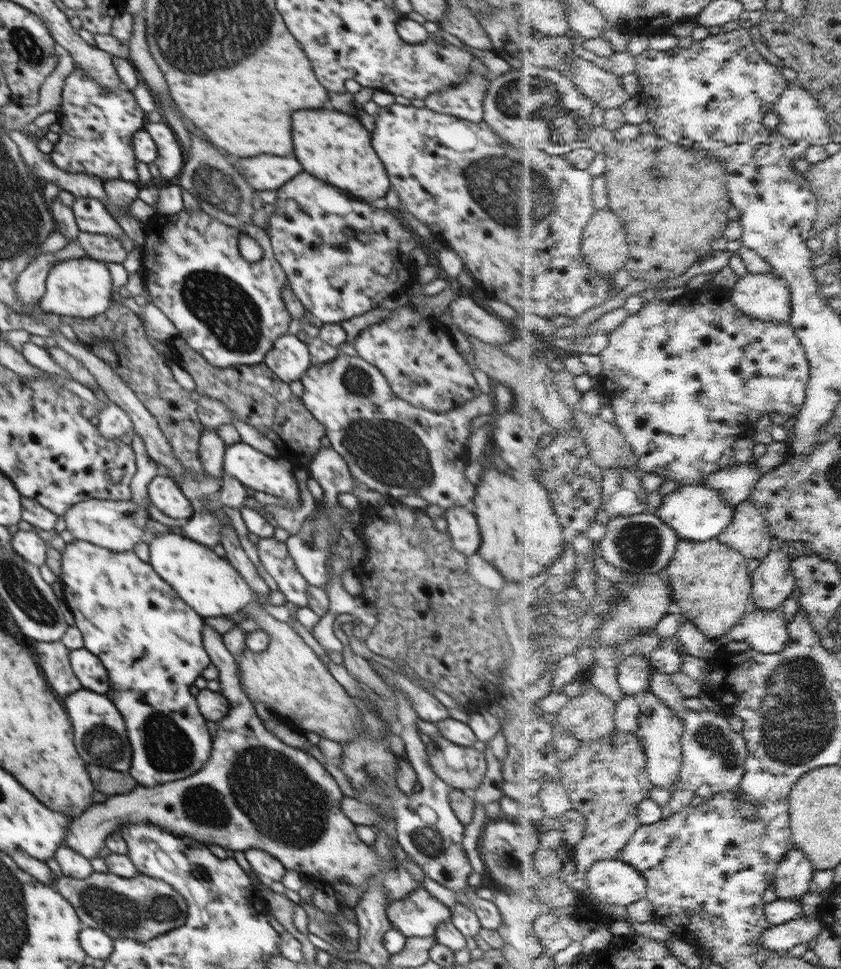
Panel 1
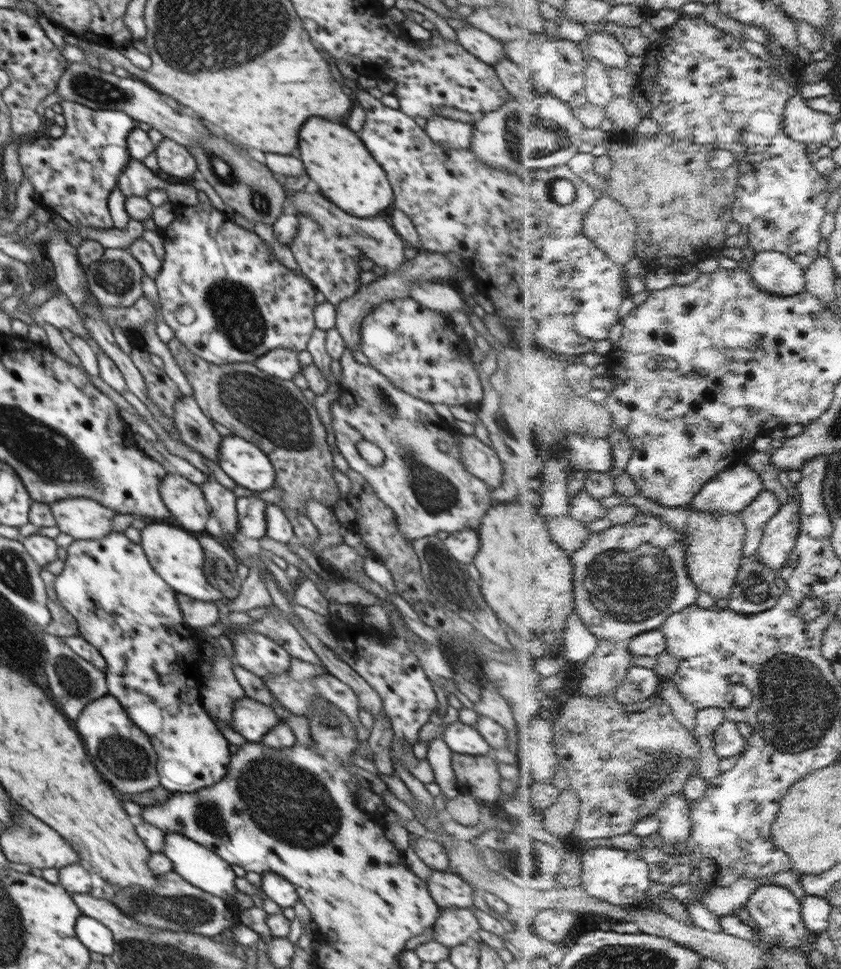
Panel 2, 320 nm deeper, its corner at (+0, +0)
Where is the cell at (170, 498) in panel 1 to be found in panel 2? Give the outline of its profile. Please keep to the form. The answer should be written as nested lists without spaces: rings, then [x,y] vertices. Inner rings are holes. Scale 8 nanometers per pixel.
[[[169,470],[160,483],[159,491],[166,508],[171,512],[171,520],[176,520],[182,529],[193,533],[205,530],[208,506],[199,485]]]

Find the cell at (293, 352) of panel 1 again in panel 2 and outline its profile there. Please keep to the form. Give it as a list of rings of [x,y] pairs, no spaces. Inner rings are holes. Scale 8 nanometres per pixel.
[[[273,349],[260,356],[254,365],[270,376],[292,381],[301,373],[298,354],[290,349]]]

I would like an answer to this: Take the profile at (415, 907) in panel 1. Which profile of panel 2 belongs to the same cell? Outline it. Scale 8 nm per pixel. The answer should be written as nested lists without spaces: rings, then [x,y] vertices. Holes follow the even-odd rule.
[[[433,870],[426,884],[432,900],[439,909],[466,908],[474,906],[473,886],[463,881],[456,873]]]

